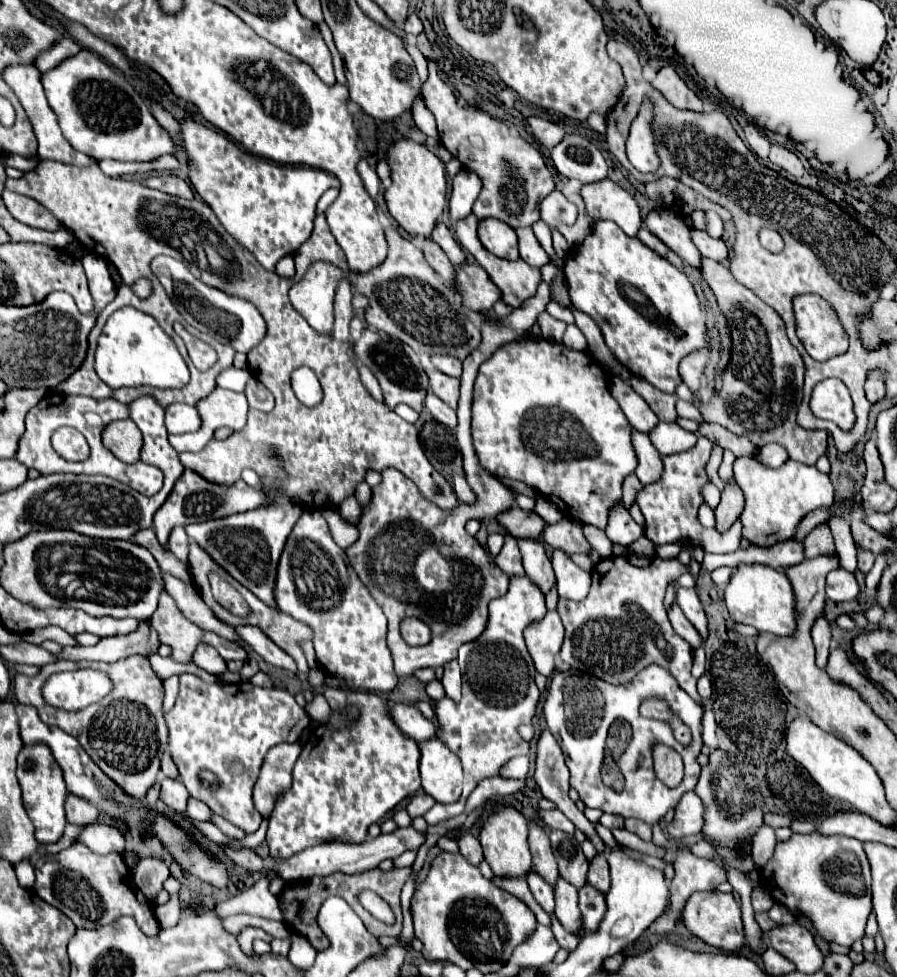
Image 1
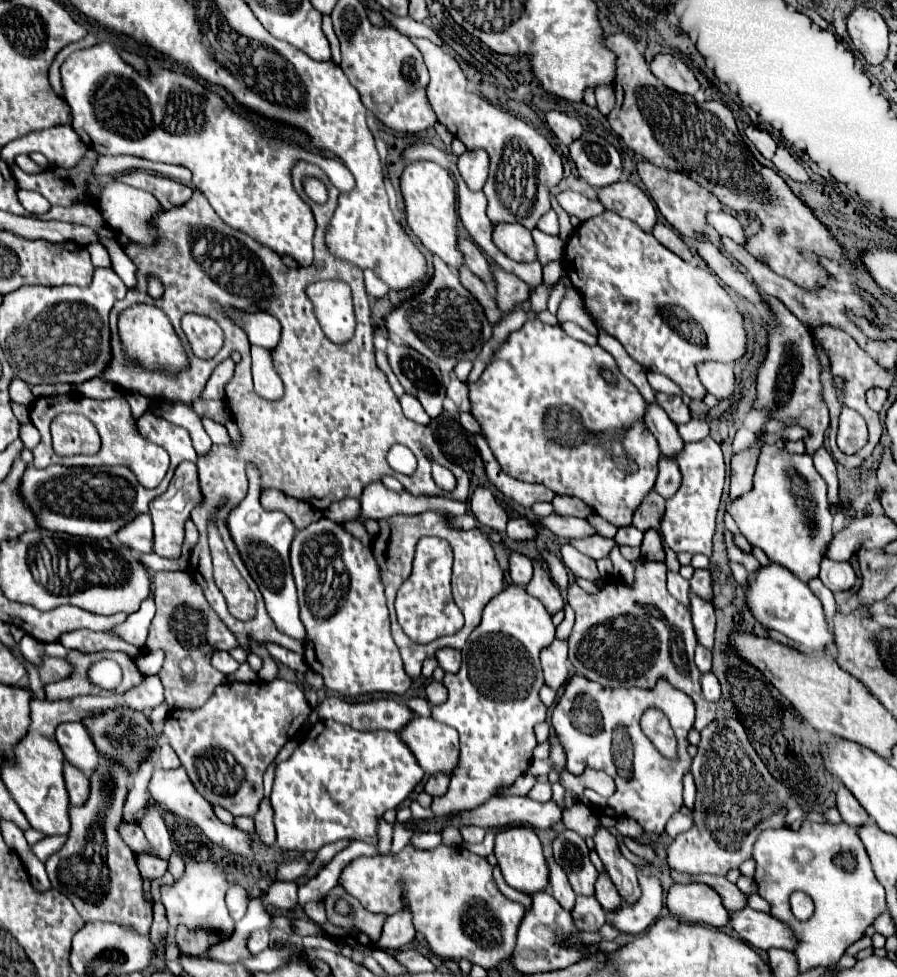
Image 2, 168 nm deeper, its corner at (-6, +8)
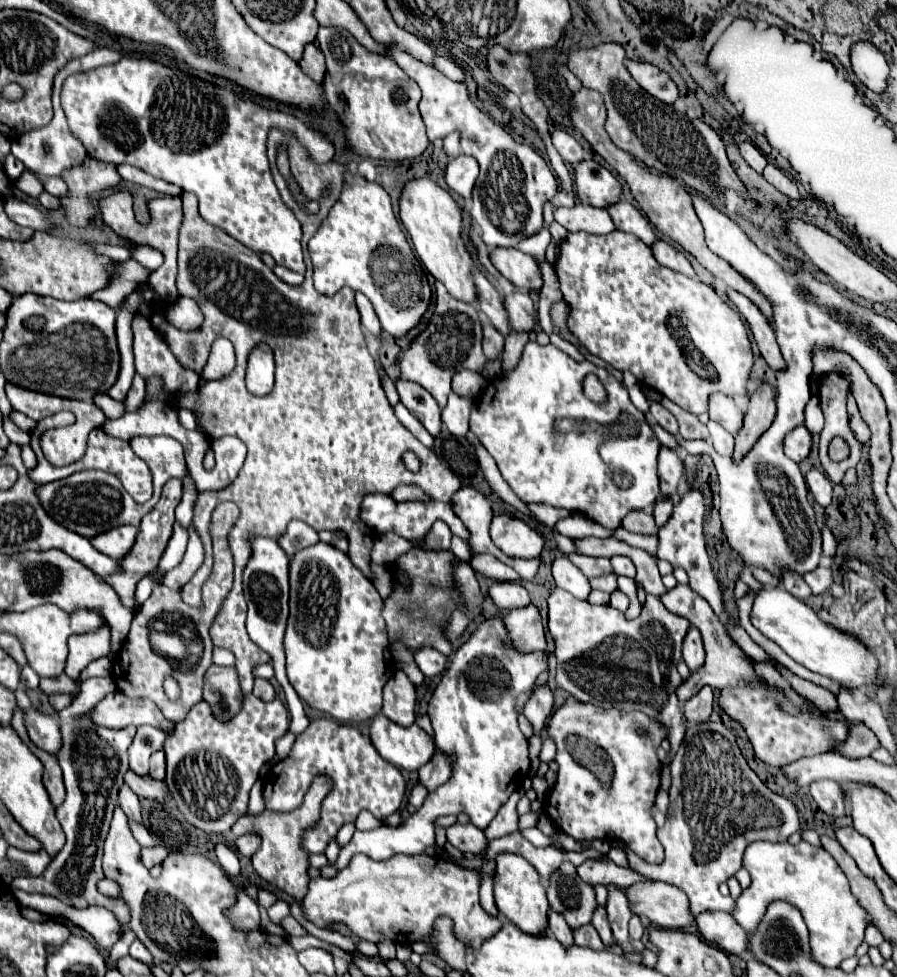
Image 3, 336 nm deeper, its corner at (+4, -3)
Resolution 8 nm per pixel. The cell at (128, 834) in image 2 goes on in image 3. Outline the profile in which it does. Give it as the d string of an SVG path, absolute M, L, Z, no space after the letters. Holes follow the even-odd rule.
M155 845L155 847L151 847L151 849L143 849L143 851L141 851L141 857L143 857L143 863L147 863L149 869L151 869L155 863L163 861L169 853L171 853L171 851L169 851L167 847Z

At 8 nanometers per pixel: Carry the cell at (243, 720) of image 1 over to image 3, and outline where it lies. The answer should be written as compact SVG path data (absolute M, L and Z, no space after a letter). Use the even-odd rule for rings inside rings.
M245 695L243 709L229 723L213 719L205 701L193 705L187 717L175 725L175 733L165 741L165 783L183 817L203 833L227 833L247 813L249 791L259 777L259 769L275 757L275 741L287 729L287 709L279 699L265 703L255 695ZM223 763L227 765L223 767Z

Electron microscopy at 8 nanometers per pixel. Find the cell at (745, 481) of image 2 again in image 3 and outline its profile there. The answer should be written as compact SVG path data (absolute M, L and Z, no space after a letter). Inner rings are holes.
M767 381L755 385L749 409L745 413L743 429L735 435L733 459L739 461L739 457L743 457L751 449L751 445L755 445L761 433L765 433L771 427L775 417L775 395L775 389Z

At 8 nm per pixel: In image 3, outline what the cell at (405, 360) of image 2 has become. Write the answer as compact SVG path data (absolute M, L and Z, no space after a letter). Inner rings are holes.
M399 379L395 385L399 391L401 403L423 423L423 427L433 437L437 437L441 433L441 411L437 407L437 401L421 385L415 385L411 381Z

